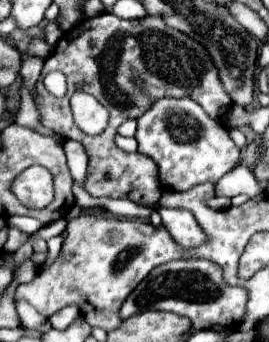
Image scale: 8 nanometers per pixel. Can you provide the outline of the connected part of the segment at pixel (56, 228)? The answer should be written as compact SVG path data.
M66 220L52 222L52 224L48 224L48 226L42 226L42 230L38 230L36 236L48 240L48 238L52 238L52 236L56 236L56 234L62 234L62 232L64 232L64 226L66 226Z

